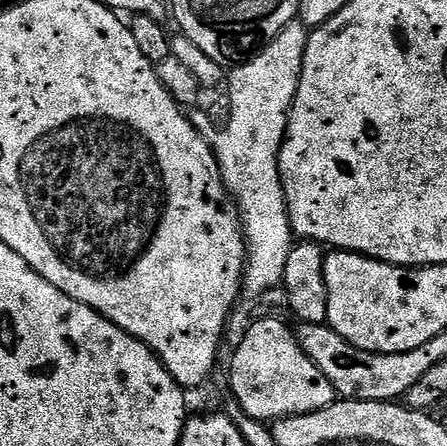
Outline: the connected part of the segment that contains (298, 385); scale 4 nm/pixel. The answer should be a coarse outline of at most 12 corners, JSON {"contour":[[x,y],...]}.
{"contour":[[261,318],[233,350],[228,389],[272,424],[339,398],[297,343]]}

